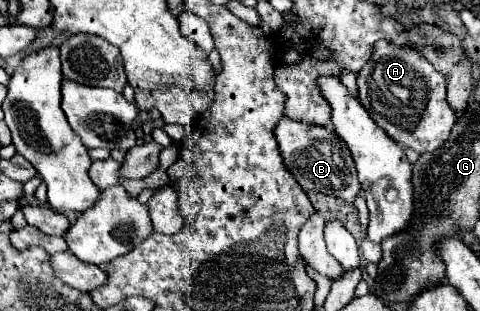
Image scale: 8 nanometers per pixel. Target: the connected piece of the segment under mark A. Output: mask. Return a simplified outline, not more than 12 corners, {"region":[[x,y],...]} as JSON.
{"region":[[378,40],[358,98],[398,144],[434,152],[456,122],[446,78]]}

